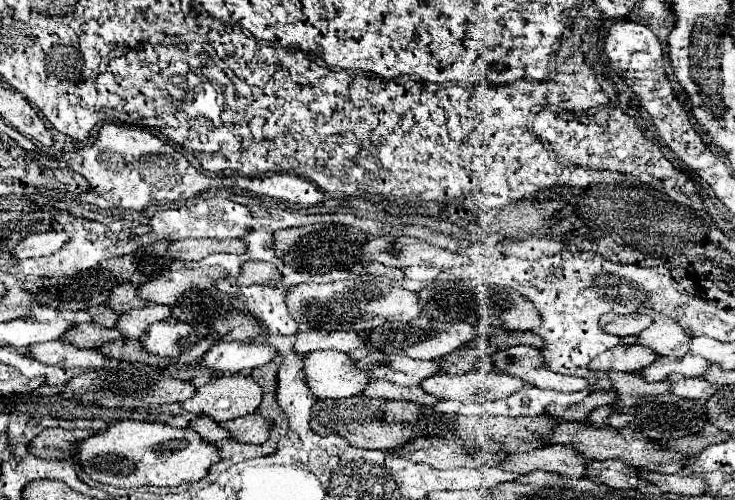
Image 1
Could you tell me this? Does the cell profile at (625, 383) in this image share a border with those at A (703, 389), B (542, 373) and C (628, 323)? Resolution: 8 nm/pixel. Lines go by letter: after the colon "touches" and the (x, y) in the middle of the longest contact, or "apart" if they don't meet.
A: touches (671, 385)
B: apart
C: apart

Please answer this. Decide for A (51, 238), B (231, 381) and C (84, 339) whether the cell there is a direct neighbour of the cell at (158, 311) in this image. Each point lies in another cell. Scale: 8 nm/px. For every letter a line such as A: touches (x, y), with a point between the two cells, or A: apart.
A: apart
B: apart
C: touches (120, 331)

